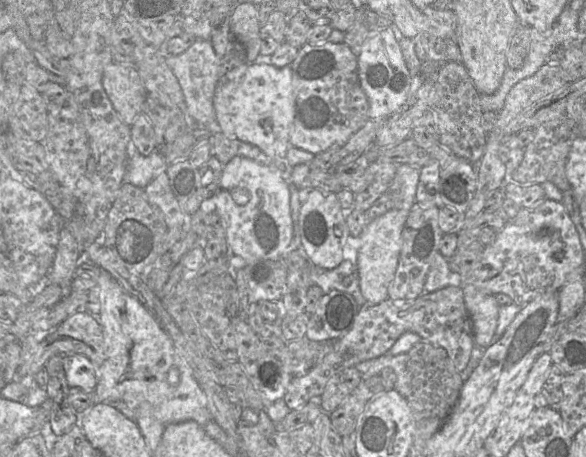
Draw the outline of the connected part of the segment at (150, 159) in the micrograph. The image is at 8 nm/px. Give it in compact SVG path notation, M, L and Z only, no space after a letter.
M132 145L129 147L128 168L124 183L144 189L159 174L166 173L166 167L167 164L158 151L142 156Z

